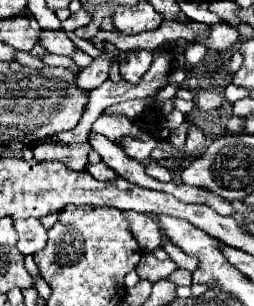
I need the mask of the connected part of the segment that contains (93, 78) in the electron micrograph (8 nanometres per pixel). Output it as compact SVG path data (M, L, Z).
M102 55L96 57L86 69L82 69L82 73L78 75L78 87L82 87L82 91L92 91L96 87L100 87L110 73L112 67L112 55Z

